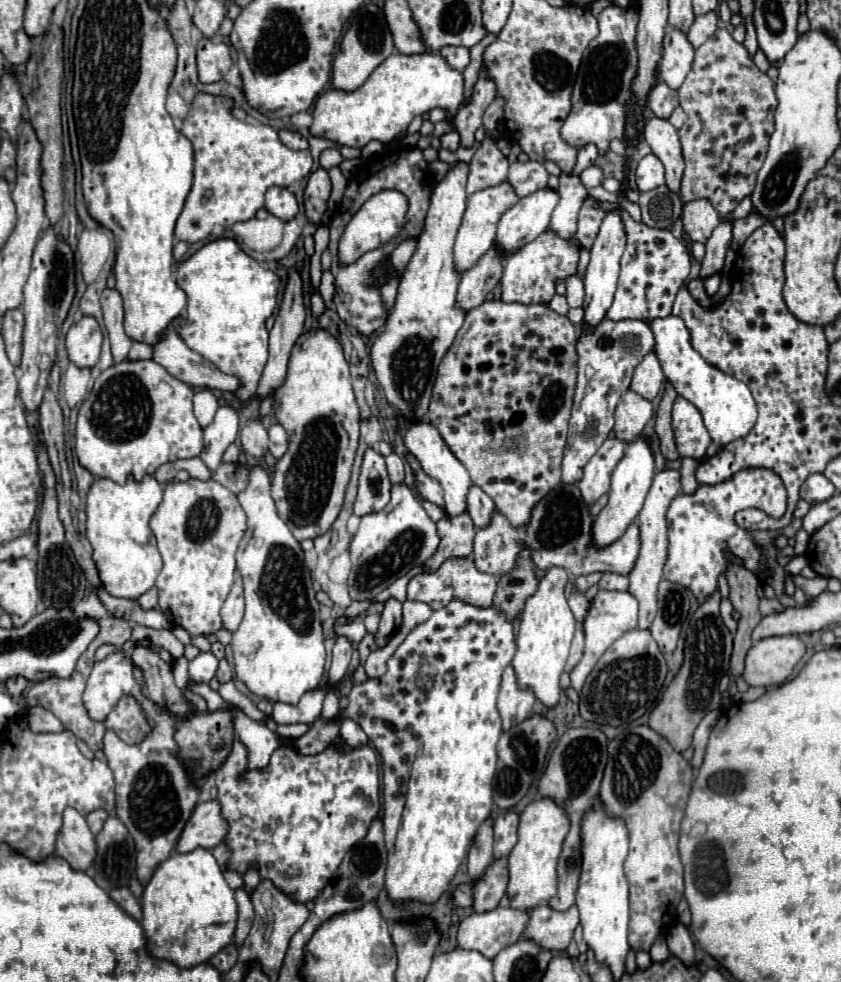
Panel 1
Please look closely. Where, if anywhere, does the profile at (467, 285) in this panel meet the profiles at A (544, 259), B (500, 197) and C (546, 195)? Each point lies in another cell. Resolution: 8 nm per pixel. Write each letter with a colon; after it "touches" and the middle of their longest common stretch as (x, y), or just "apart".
A: touches (501, 273)
B: touches (478, 261)
C: touches (500, 251)

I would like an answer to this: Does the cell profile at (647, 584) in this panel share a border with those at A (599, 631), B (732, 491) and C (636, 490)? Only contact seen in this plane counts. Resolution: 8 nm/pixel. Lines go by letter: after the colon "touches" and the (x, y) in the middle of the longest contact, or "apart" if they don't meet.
A: touches (637, 606)
B: touches (667, 534)
C: touches (645, 496)

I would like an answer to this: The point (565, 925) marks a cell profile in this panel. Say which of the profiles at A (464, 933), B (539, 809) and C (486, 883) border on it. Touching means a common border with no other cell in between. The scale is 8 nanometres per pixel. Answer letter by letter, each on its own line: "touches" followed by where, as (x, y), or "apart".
A: touches (526, 925)
B: touches (537, 906)
C: apart

